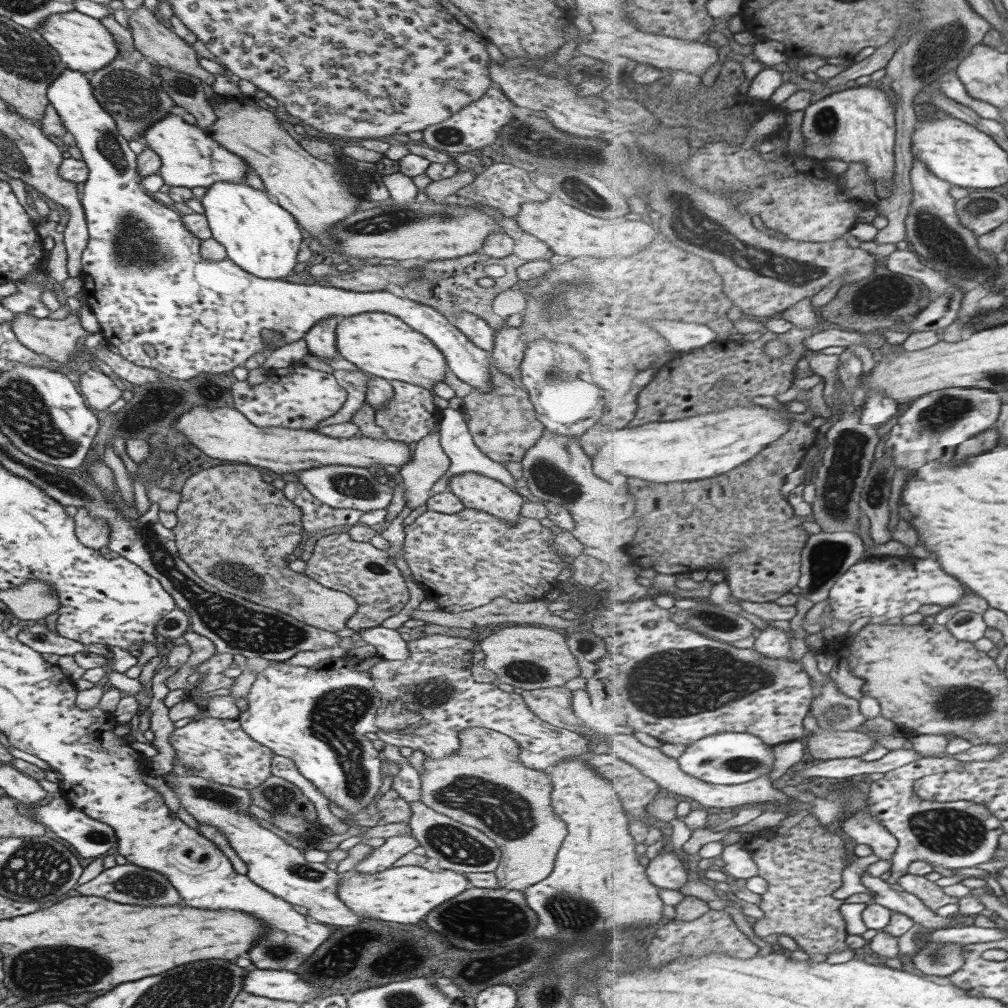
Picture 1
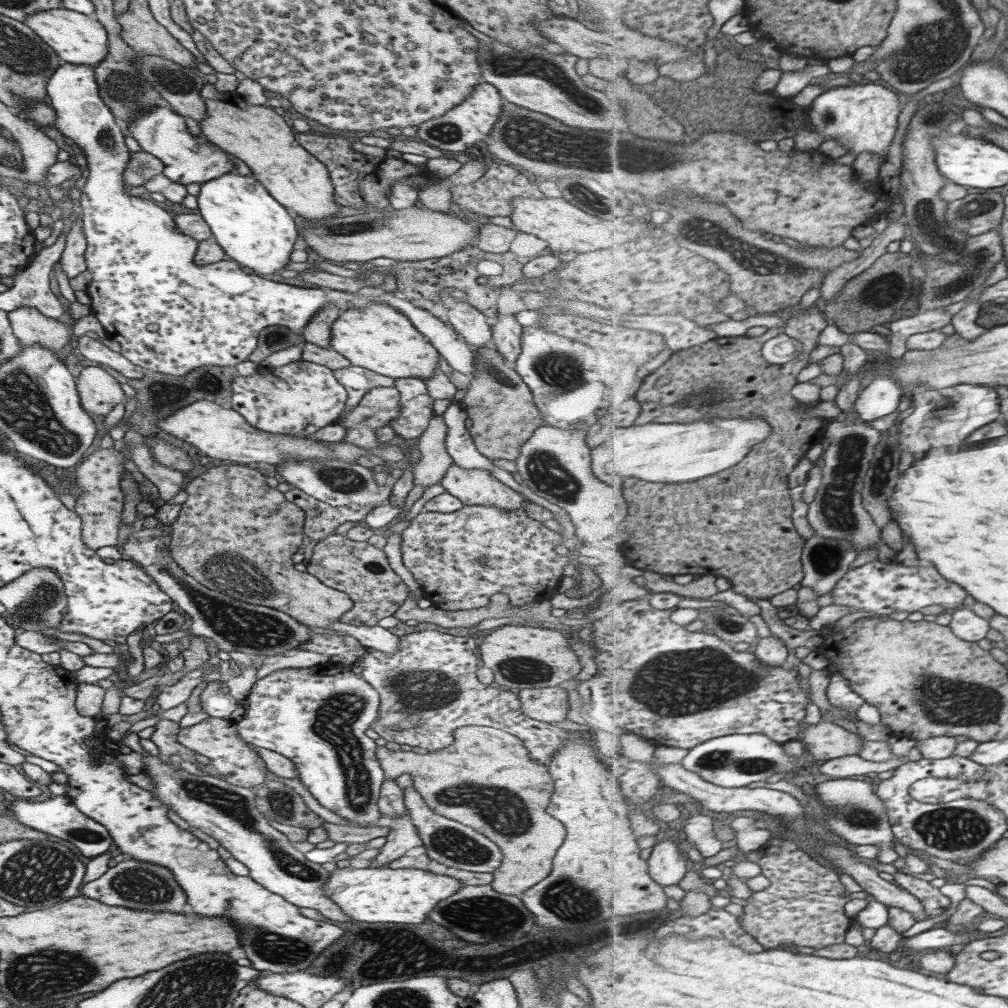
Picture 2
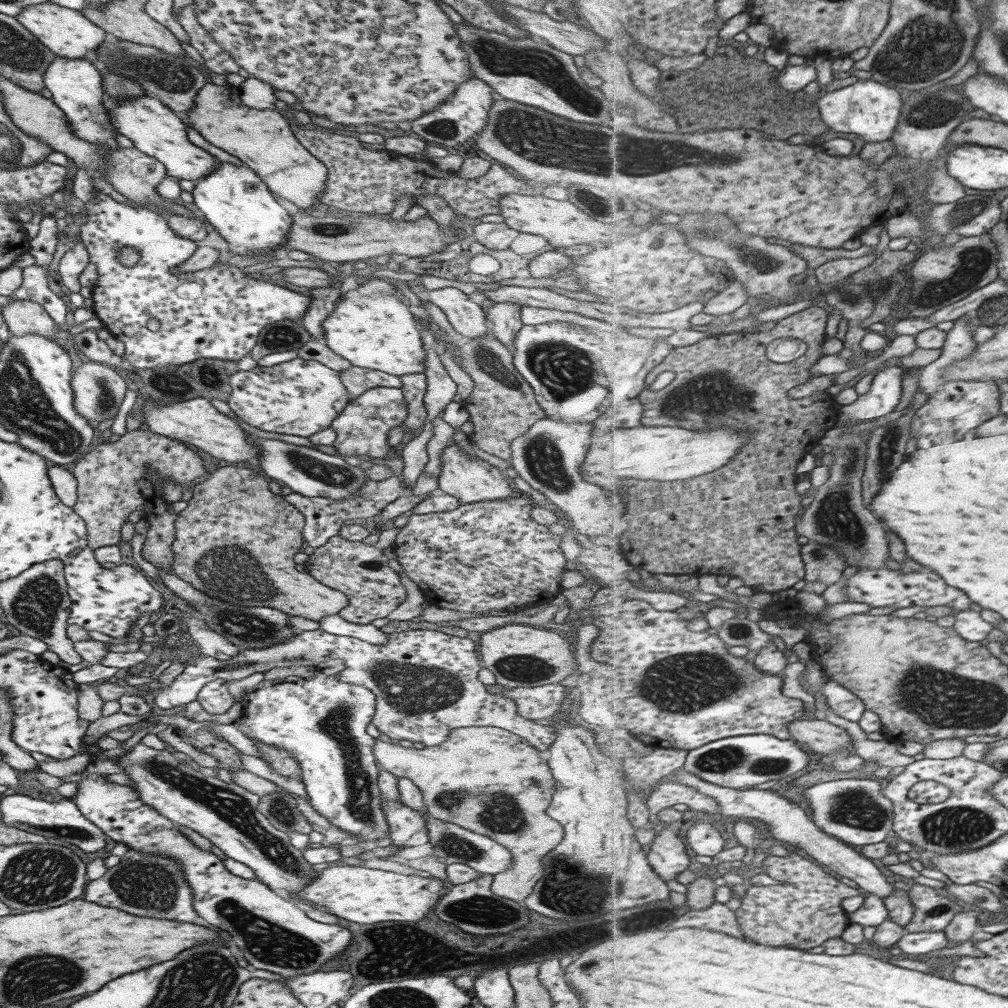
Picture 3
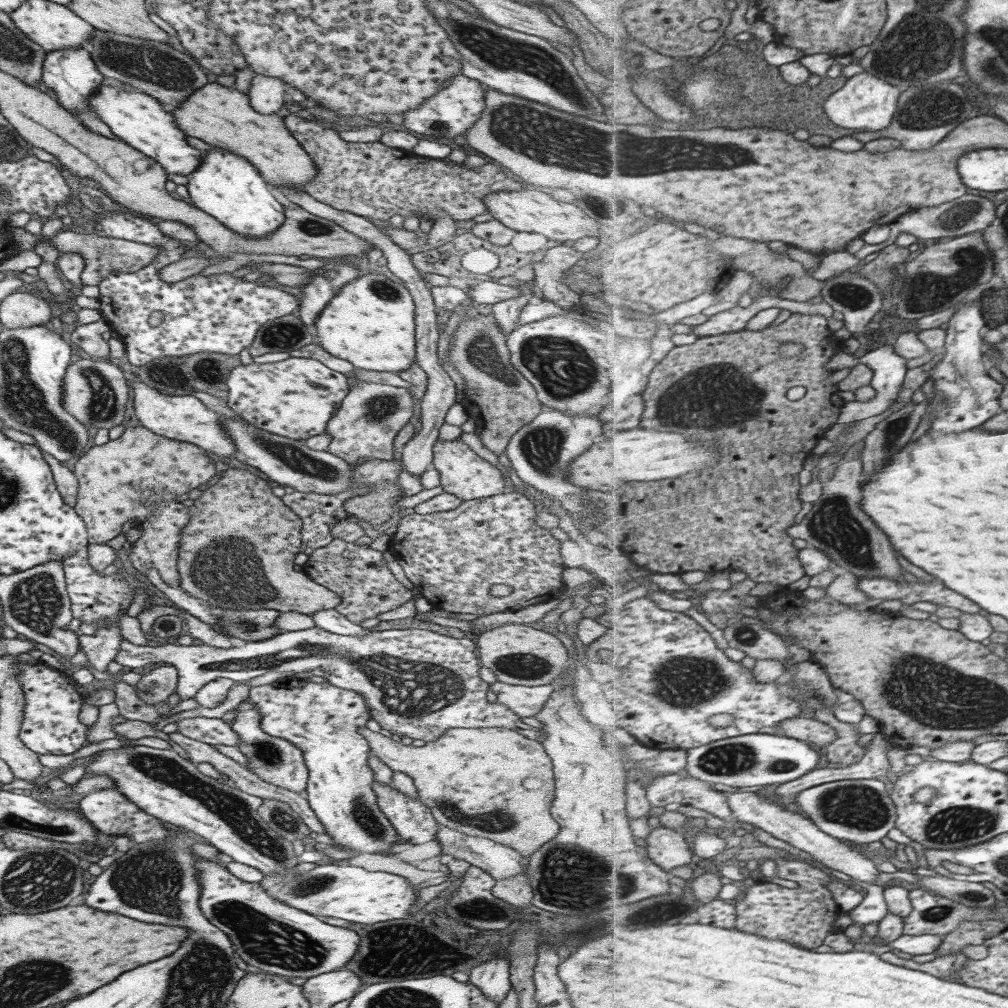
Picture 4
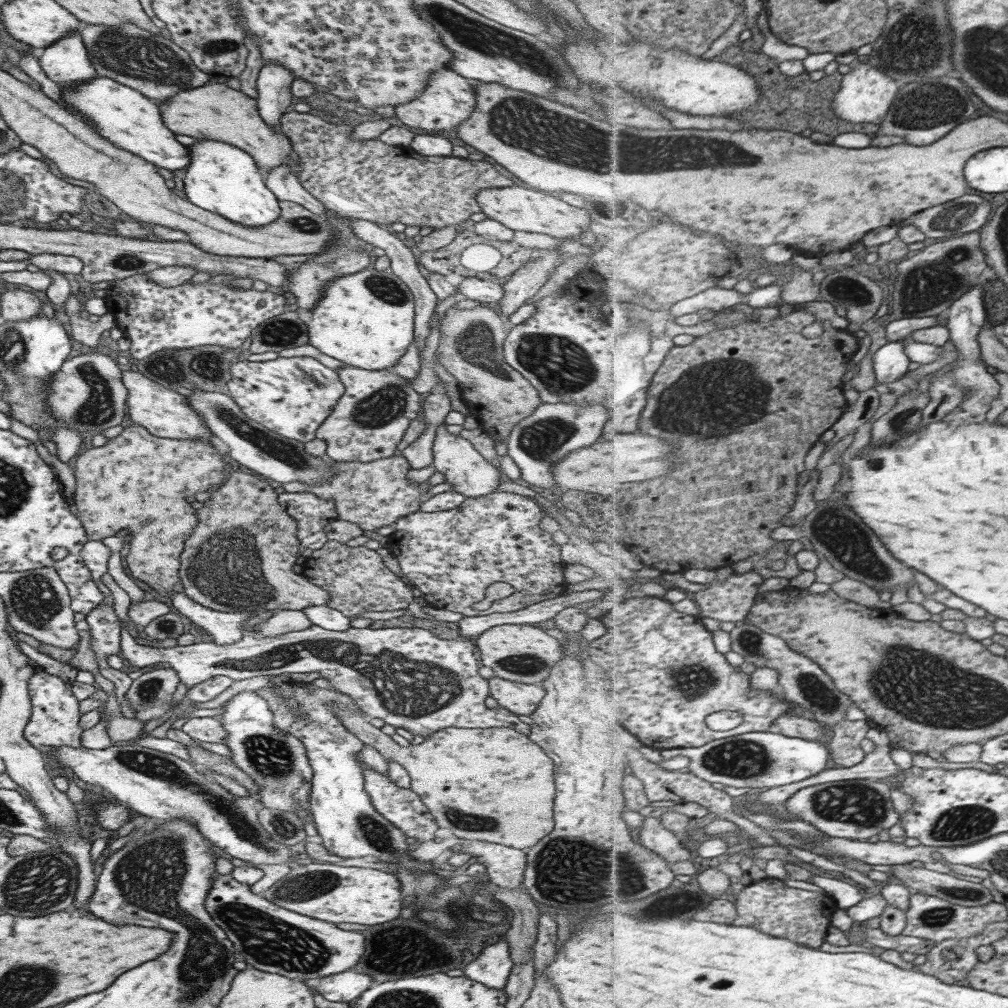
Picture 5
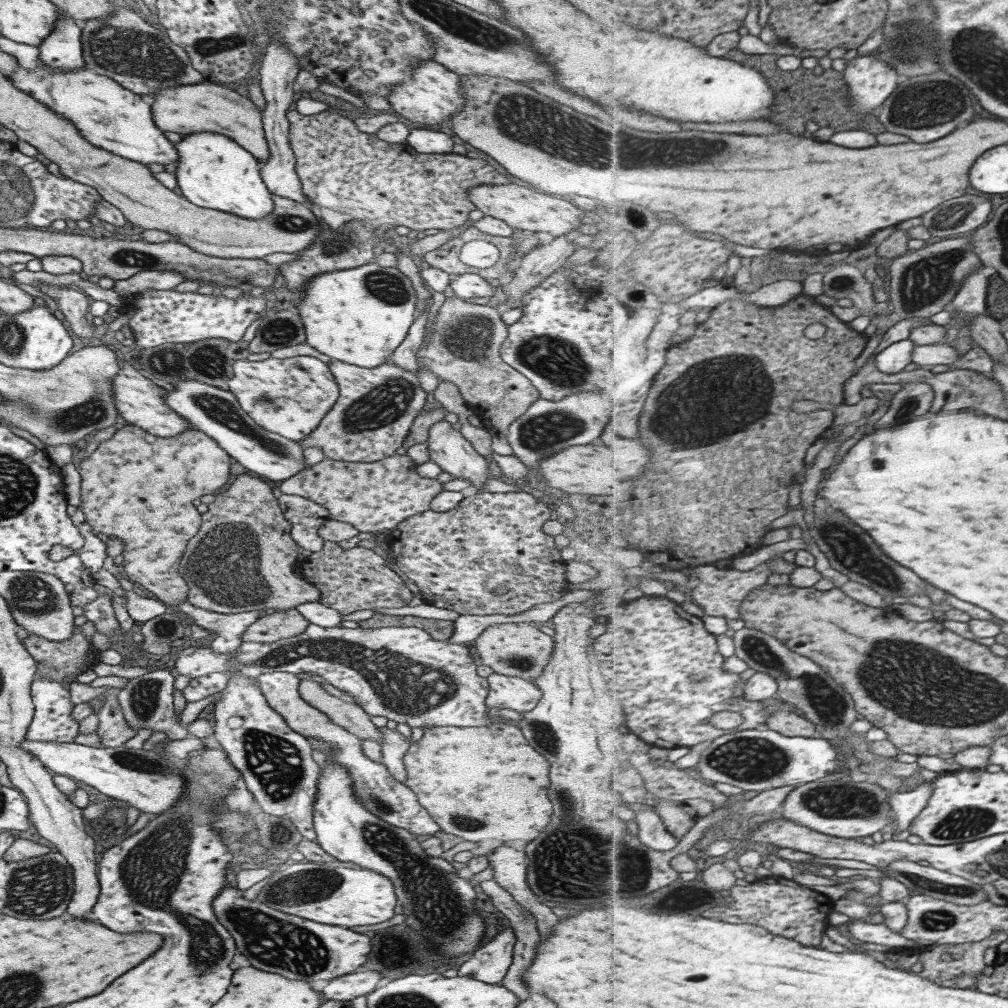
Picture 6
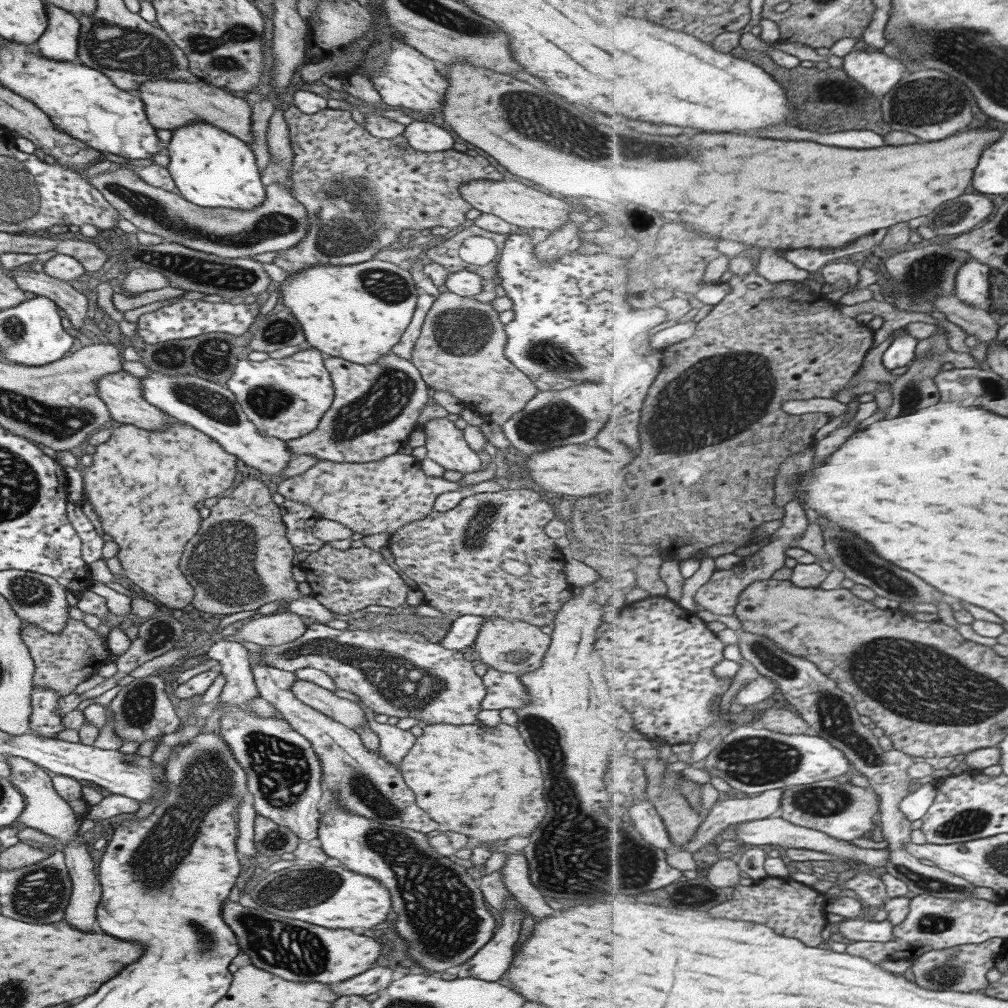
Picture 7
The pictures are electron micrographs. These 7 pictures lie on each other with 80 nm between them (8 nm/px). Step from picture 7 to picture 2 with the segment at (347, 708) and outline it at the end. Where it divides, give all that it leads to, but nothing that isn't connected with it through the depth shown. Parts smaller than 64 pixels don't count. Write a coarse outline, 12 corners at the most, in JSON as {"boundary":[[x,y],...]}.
{"boundary":[[485,726],[417,753],[376,747],[433,814],[500,848],[490,887],[520,897],[565,836],[547,765]]}

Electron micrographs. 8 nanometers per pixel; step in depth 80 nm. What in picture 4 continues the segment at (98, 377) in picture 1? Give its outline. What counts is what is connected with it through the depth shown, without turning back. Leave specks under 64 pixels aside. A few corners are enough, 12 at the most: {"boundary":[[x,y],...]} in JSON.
{"boundary":[[81,355],[60,405],[86,428],[123,420],[128,386],[107,359]]}

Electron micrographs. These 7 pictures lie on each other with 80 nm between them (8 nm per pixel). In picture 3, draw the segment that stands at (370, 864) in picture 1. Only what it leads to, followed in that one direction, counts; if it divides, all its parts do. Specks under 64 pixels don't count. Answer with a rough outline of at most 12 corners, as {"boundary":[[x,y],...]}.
{"boundary":[[399,799],[380,801],[393,846],[428,842],[426,818]]}

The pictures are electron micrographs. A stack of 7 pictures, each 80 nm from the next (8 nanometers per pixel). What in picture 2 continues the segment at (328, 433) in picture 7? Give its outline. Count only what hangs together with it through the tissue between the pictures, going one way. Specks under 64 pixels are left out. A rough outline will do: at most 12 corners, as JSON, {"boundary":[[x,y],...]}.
{"boundary":[[394,387],[368,390],[339,423],[342,442],[364,450],[400,413]]}

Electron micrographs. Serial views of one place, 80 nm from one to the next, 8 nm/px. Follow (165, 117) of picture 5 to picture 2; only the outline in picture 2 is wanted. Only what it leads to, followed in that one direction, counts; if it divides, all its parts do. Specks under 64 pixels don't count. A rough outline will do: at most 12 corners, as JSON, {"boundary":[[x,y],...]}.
{"boundary":[[201,87],[201,136],[281,206],[337,212],[326,167],[285,117]]}

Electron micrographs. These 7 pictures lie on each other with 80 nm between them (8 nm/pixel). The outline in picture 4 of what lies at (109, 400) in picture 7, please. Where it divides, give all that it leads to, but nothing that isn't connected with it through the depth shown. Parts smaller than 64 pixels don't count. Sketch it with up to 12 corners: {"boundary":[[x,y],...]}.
{"boundary":[[131,382],[135,418],[157,436],[235,456],[219,415]]}

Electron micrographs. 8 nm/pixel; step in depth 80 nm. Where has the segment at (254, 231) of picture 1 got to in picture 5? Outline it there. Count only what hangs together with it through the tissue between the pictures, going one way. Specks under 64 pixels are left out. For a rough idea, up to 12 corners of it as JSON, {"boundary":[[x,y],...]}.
{"boundary":[[217,140],[186,148],[191,204],[243,226],[278,217],[249,154]]}

